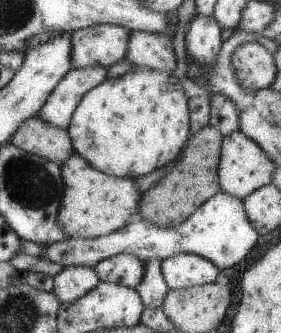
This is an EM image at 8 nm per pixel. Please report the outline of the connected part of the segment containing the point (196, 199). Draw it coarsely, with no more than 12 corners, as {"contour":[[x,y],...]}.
{"contour":[[222,133],[189,136],[141,195],[138,217],[170,229],[221,190]]}

